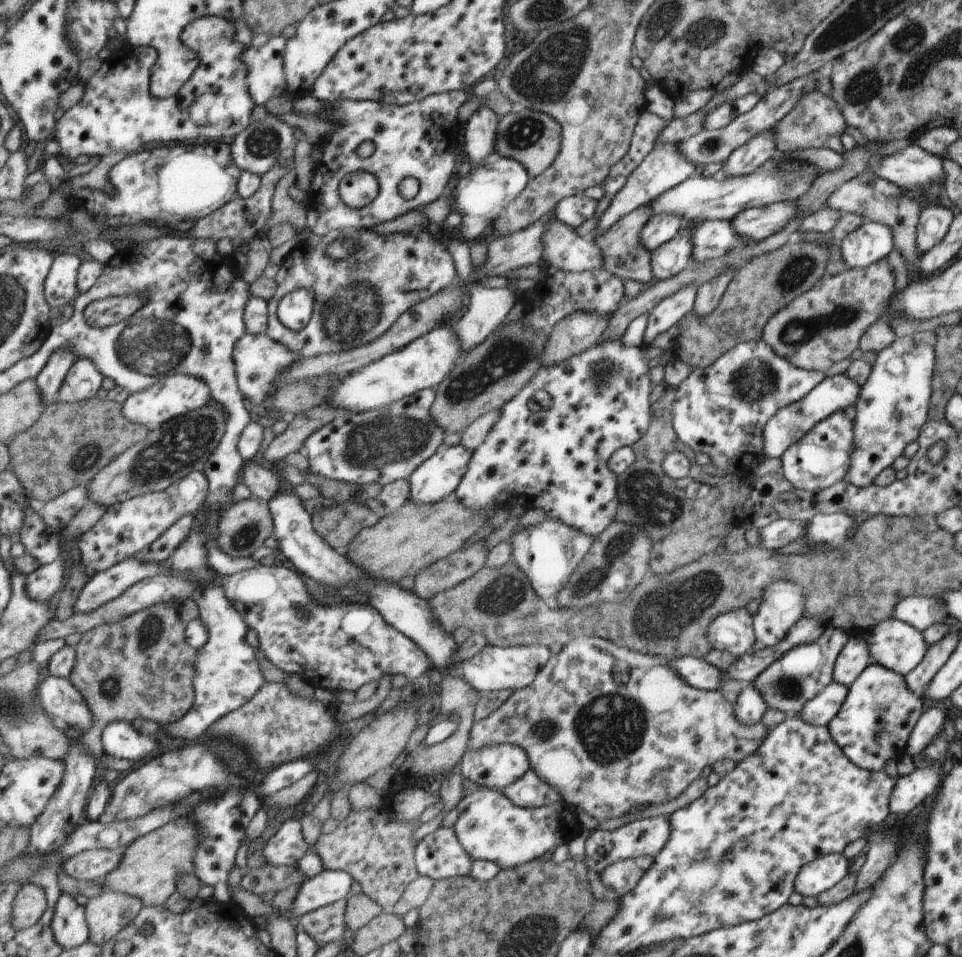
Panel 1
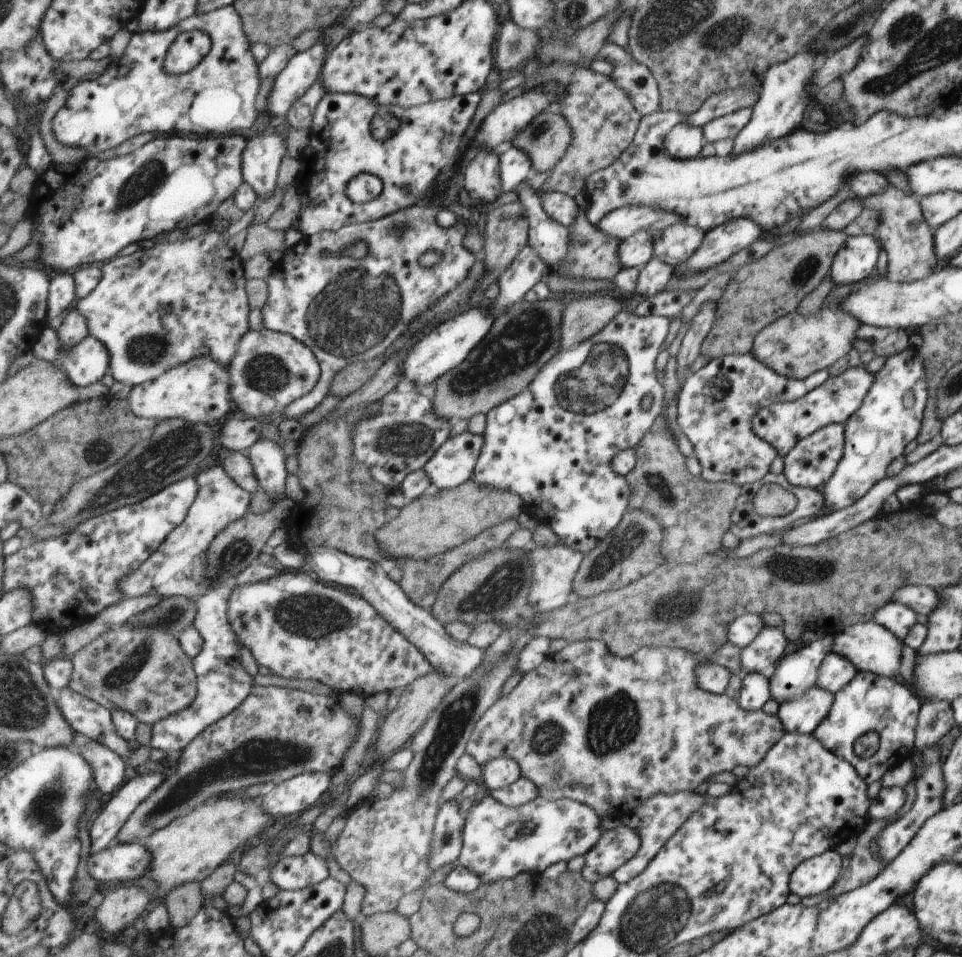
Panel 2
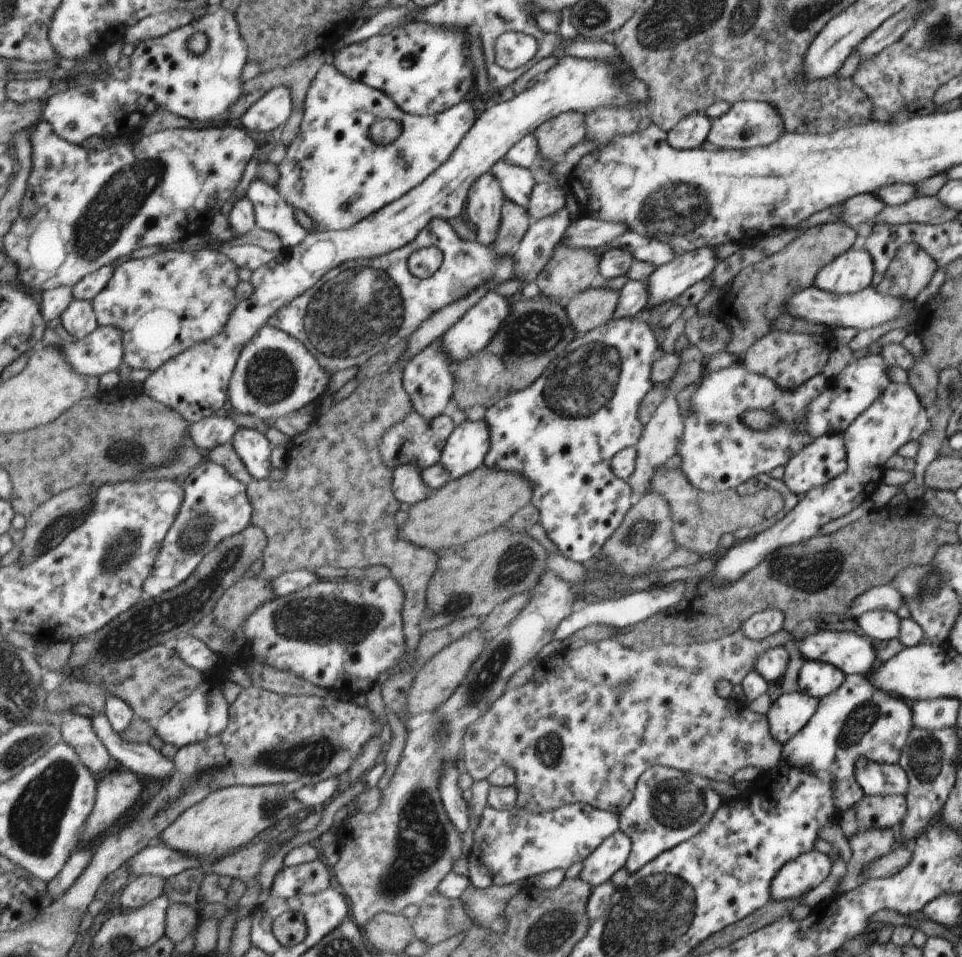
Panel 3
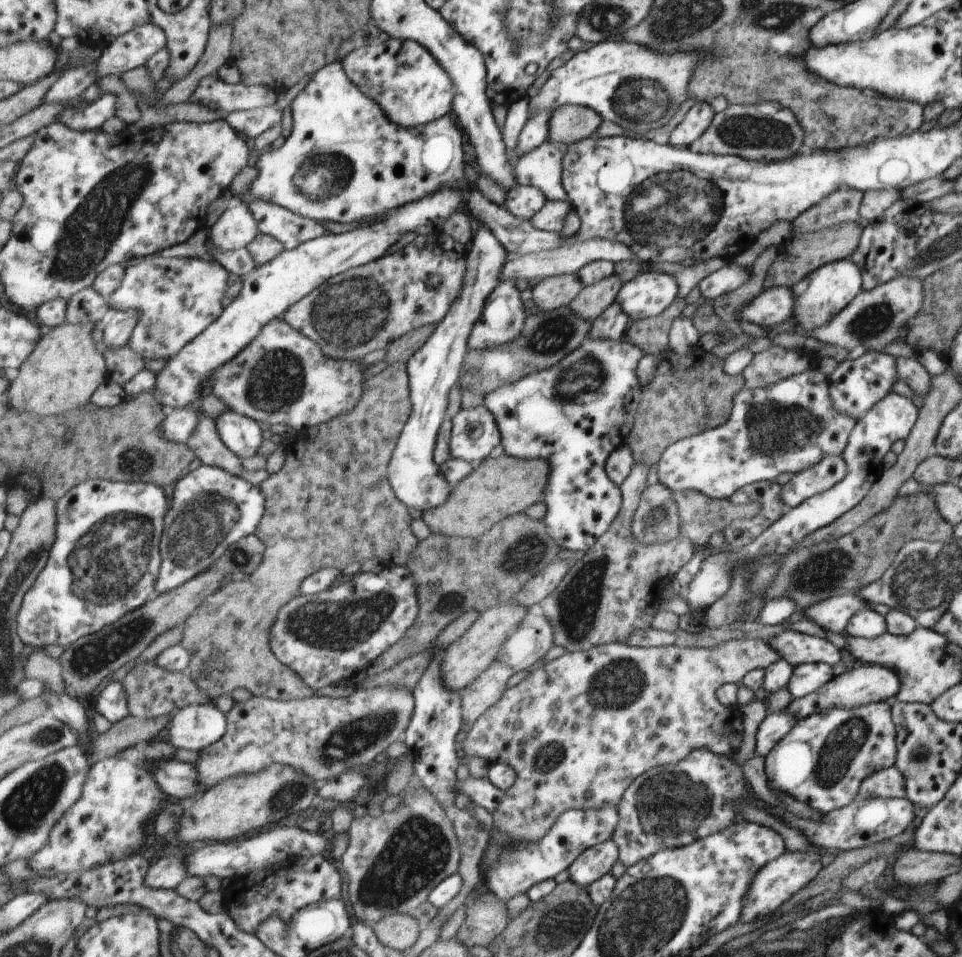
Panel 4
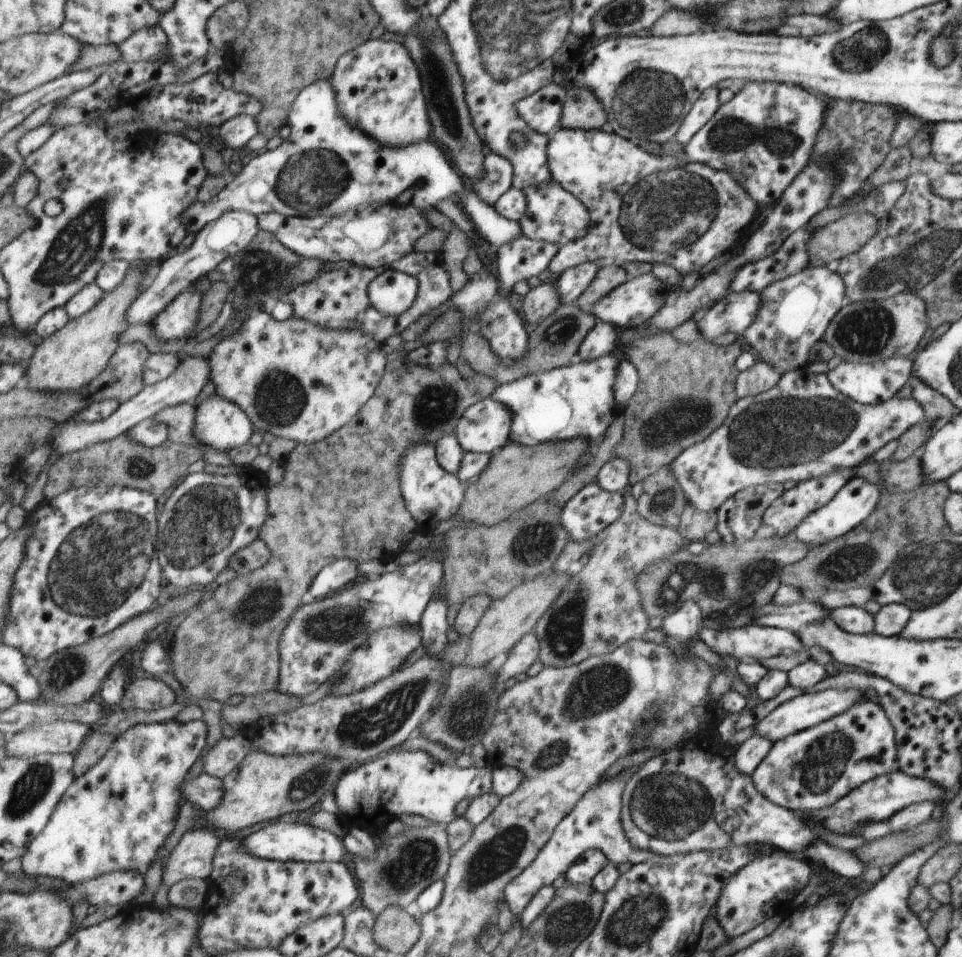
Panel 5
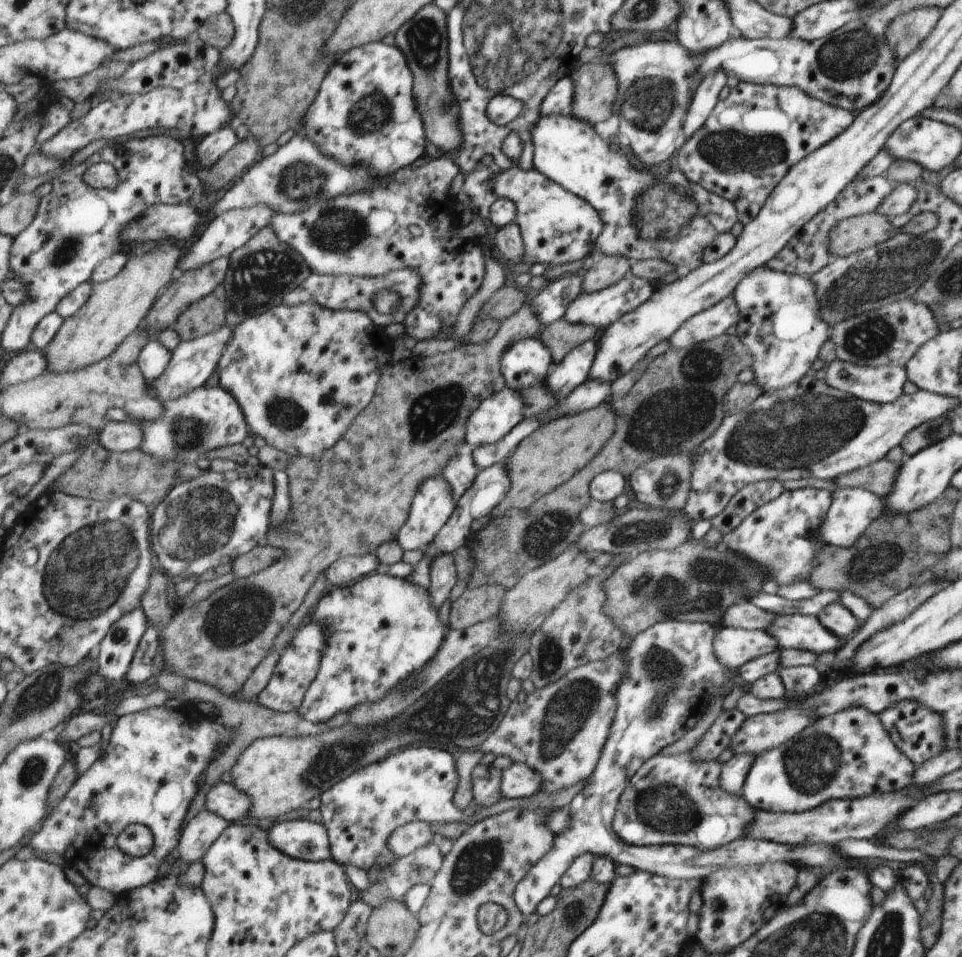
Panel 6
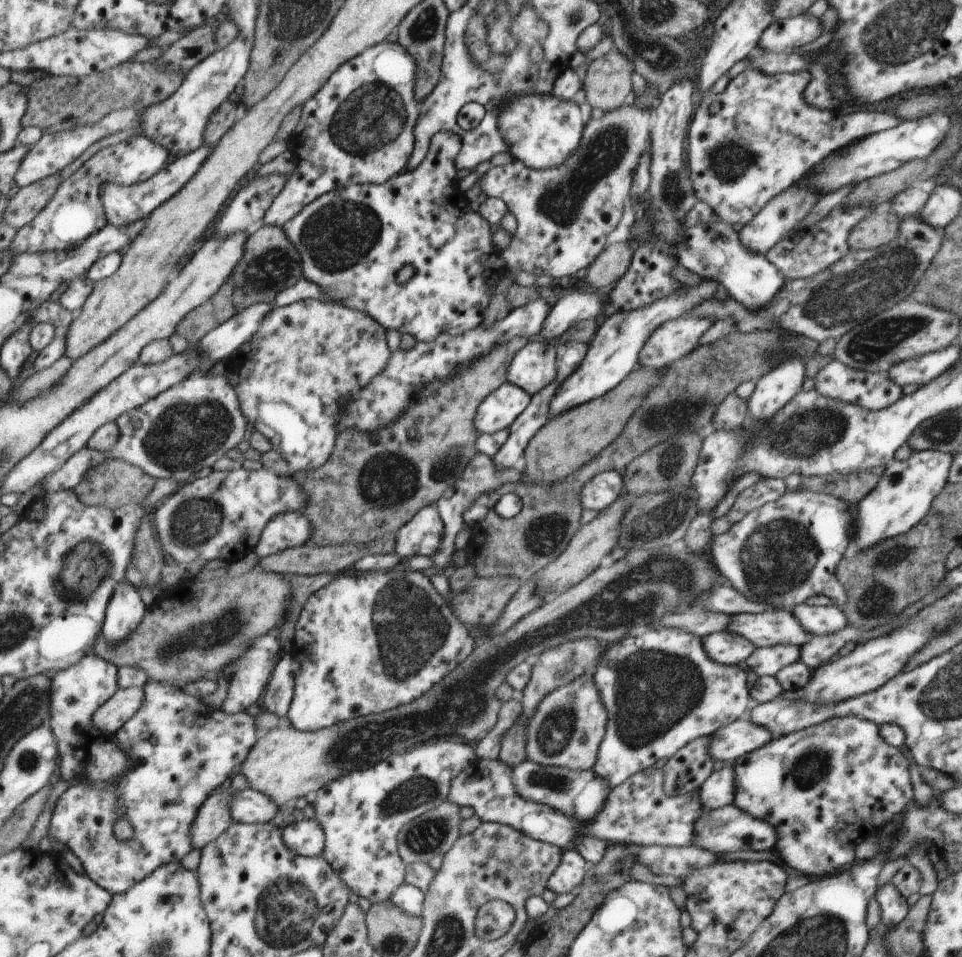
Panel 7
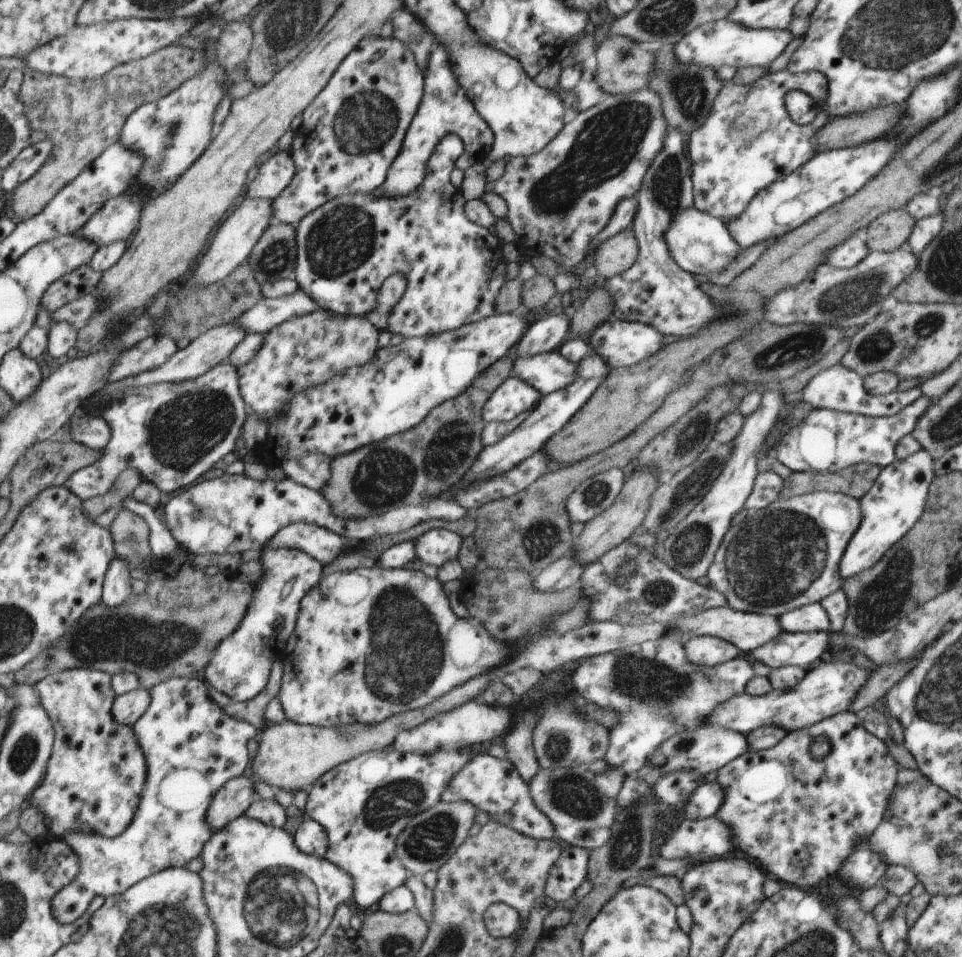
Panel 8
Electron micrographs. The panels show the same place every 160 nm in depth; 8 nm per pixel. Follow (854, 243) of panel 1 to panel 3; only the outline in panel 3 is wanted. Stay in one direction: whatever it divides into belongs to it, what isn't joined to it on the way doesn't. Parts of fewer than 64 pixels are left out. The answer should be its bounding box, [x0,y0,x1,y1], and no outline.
[812,245,873,295]

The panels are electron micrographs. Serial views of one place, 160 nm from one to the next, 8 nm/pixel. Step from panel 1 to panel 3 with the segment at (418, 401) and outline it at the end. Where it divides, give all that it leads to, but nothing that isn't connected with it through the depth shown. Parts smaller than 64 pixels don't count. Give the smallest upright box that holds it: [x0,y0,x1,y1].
[380,410,456,469]

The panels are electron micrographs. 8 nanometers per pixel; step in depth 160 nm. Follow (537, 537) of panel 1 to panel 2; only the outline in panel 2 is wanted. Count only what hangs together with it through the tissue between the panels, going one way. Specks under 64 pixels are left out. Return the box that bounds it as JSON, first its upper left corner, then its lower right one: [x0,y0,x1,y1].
[530,544,582,613]

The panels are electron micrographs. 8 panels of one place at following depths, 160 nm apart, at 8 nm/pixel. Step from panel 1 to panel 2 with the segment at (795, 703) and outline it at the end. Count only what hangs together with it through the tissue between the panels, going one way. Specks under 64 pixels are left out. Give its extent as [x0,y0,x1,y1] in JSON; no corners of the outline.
[767,635,833,704]

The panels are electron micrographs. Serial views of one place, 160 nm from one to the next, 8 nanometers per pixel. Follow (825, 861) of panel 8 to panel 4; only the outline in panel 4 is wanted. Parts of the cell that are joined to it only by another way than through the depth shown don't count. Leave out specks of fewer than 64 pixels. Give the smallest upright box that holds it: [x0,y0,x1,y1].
[763,702,897,813]

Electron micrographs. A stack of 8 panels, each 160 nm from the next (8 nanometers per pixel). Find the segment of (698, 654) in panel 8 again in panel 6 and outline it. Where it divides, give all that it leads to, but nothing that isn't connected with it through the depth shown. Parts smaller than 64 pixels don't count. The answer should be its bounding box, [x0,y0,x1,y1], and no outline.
[713,627,780,673]

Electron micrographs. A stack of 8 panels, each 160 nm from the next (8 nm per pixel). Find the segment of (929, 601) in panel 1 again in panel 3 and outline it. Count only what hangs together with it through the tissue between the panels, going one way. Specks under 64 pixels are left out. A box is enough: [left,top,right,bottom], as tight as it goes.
[855,610,900,639]

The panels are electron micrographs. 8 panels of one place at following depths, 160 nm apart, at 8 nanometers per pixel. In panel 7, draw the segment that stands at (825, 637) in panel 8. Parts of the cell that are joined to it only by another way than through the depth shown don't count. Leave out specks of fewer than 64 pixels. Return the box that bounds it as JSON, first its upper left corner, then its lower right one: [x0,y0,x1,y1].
[743,644,801,677]

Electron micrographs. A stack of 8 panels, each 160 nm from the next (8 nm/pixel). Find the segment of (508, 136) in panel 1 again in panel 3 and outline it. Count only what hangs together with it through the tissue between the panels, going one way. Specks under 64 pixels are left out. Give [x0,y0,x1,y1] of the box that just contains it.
[533,111,585,161]

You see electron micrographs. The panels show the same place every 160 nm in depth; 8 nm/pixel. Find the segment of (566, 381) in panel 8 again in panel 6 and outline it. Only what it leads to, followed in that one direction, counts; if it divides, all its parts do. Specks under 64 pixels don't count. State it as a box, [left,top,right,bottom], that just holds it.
[502,340,549,388]

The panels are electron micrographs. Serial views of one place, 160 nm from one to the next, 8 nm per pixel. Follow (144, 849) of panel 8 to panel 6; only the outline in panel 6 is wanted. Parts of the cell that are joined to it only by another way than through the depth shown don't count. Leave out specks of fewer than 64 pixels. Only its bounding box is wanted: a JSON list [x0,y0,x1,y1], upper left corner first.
[29,705,235,897]

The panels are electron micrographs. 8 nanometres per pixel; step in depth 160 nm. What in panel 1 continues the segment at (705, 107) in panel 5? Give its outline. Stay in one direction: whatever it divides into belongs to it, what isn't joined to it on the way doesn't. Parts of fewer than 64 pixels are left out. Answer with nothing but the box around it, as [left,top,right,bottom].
[593,143,696,237]

